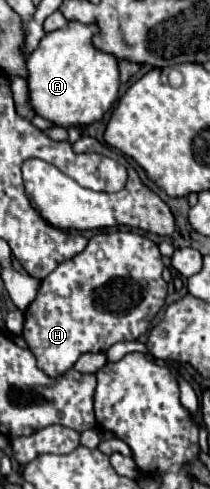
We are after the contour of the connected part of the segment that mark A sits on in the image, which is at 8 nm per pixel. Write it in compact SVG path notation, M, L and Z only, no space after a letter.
M68 22L66 30L54 30L48 32L38 48L28 56L28 88L30 88L30 102L38 116L44 116L46 120L54 122L56 126L68 128L68 126L86 126L96 120L100 120L110 106L118 98L120 88L120 72L118 72L118 60L116 56L98 50L92 44L92 38L98 34L96 24L82 24L82 22Z

